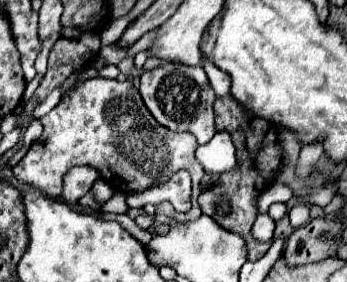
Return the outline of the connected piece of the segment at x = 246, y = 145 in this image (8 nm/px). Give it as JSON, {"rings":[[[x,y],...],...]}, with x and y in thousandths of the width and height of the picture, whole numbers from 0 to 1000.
{"rings":[[[666,340],[620,348],[614,362],[614,397],[620,397],[620,461],[660,468],[677,511],[677,553],[683,553],[683,589],[660,610],[631,617],[608,652],[597,652],[573,695],[573,730],[585,759],[614,773],[631,801],[643,801],[660,823],[677,823],[706,844],[712,887],[718,887],[718,922],[735,929],[746,922],[781,872],[781,858],[746,858],[723,837],[723,801],[741,766],[741,702],[746,688],[781,660],[798,631],[804,589],[810,589],[810,518],[804,518],[804,461],[781,433],[758,433],[752,418],[735,418],[712,404]]]}

